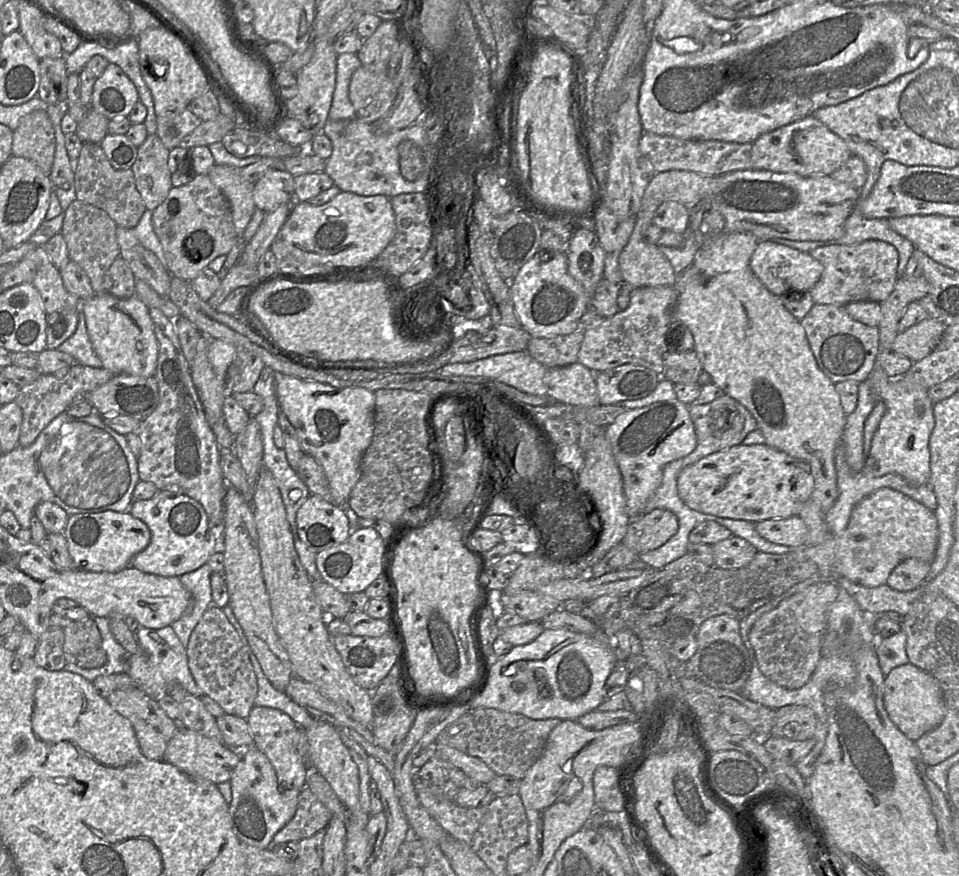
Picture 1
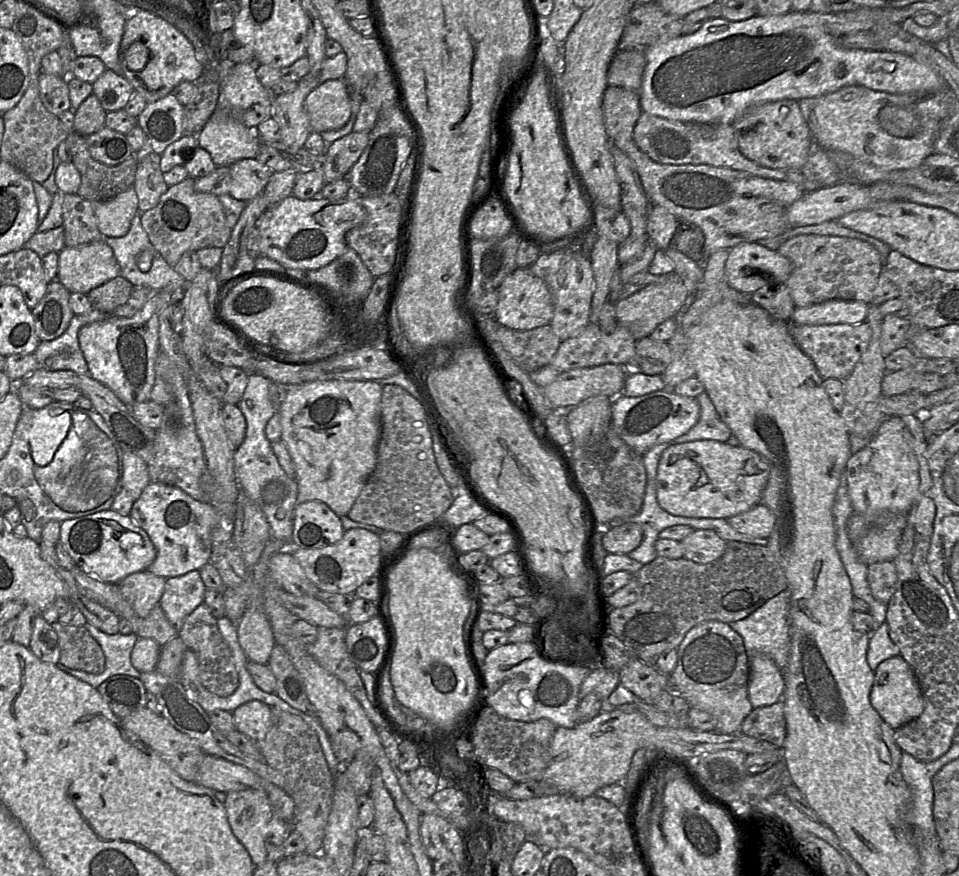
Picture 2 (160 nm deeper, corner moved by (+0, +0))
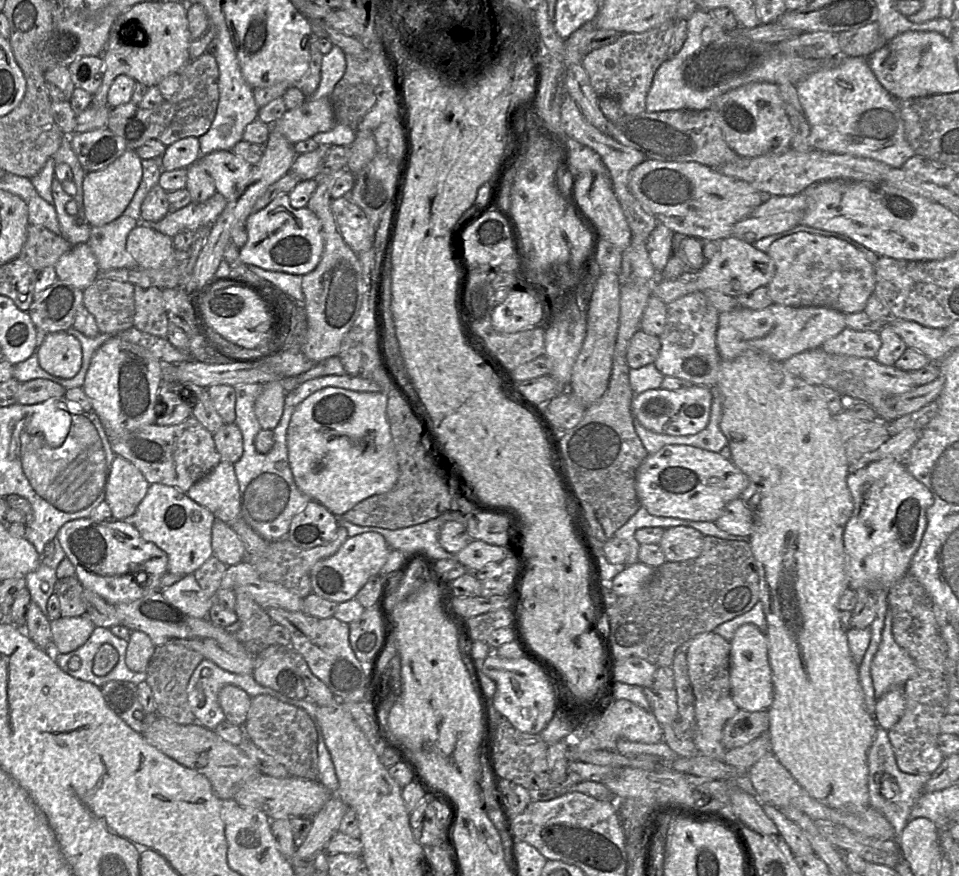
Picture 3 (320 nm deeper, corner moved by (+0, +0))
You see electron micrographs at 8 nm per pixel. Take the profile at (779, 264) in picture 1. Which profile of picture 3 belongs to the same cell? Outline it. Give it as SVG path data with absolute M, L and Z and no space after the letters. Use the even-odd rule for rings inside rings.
M728 237L719 242L719 250L707 261L702 269L692 277L683 280L666 280L652 284L651 295L661 299L665 304L694 293L713 289L732 297L751 293L759 287L766 287L773 279L776 266L770 256L755 248L753 244L747 243L735 237Z

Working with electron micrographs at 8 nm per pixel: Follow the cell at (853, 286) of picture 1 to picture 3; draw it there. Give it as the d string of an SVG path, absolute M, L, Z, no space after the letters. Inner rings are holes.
M798 232L774 241L767 254L774 261L776 272L766 286L773 304L784 306L822 306L838 310L844 314L865 310L867 301L875 286L874 266L865 254L843 240Z

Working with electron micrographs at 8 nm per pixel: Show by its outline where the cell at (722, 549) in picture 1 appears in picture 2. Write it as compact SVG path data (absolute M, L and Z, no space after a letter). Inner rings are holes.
M694 530L681 540L684 557L696 563L710 563L724 553L728 541L723 540L713 530Z

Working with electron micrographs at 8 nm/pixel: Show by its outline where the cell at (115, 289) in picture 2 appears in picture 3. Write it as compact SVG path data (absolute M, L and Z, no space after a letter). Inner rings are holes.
M97 278L83 291L83 305L94 316L99 333L114 336L134 326L134 285L129 282Z

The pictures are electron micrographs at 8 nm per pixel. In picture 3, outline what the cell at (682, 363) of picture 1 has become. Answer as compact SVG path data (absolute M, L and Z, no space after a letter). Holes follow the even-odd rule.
M638 330L631 338L626 361L630 369L637 369L648 364L655 363L661 349L660 338L658 336Z

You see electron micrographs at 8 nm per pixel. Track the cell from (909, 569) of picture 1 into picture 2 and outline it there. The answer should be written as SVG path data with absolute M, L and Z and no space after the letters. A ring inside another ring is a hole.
M882 561L867 566L867 580L873 597L888 605L897 584L897 571L892 561Z

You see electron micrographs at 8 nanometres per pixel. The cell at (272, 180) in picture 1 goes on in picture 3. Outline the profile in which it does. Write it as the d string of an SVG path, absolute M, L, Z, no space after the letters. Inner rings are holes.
M218 150L197 161L213 178L215 188L226 200L232 199L249 178L252 165L232 151Z

